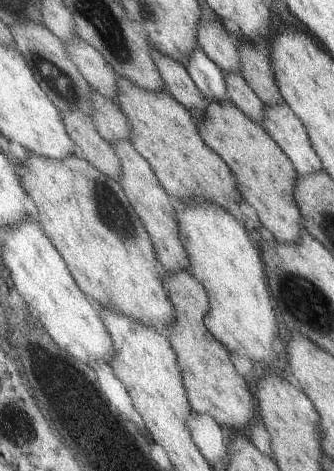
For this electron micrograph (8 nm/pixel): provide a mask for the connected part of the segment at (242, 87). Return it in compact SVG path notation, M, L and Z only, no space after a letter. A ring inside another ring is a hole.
M223 72L228 100L240 108L251 120L262 124L264 102L251 90L241 73Z

